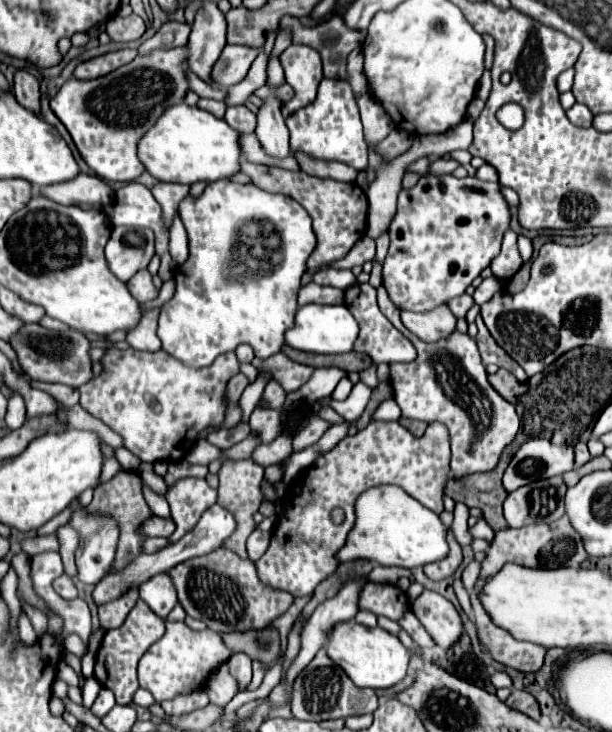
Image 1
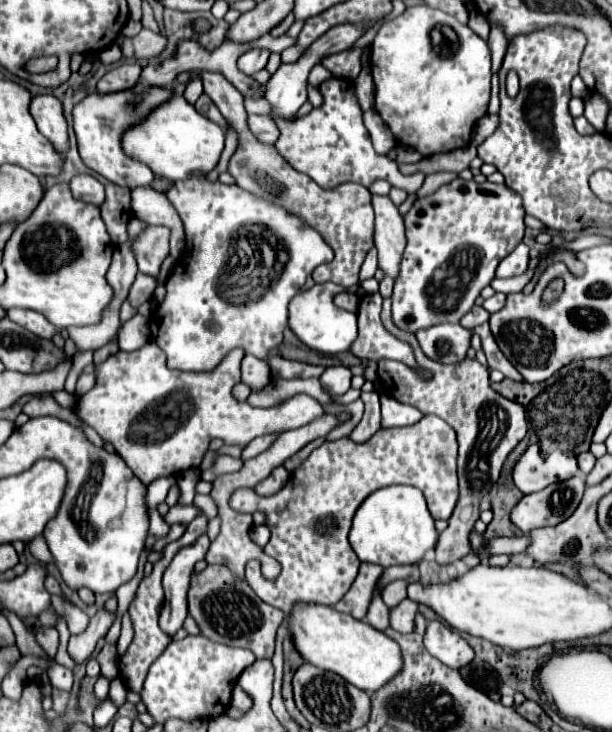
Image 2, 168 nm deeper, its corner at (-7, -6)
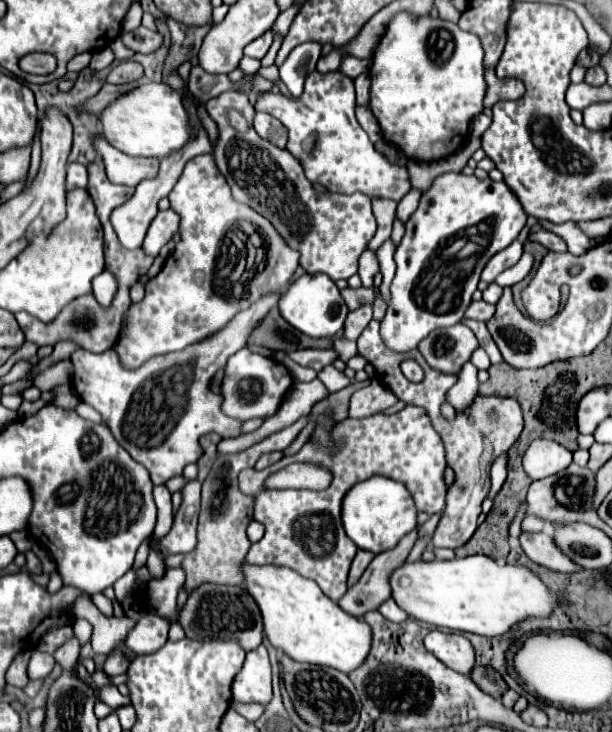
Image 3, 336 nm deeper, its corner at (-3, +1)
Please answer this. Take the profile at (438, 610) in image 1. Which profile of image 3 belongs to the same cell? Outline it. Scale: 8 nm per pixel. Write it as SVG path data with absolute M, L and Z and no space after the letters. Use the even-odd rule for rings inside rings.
M431 630L425 636L425 648L437 656L445 666L453 668L455 672L469 674L475 664L475 652L469 640L461 634L445 634L439 630Z

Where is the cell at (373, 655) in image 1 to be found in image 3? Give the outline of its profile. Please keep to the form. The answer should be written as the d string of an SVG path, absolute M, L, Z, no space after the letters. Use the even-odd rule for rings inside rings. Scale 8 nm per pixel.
M243 564L243 572L243 586L257 600L263 614L265 634L275 648L281 648L297 662L331 666L345 674L351 674L357 666L361 666L361 662L365 662L373 642L371 626L365 620L341 610L341 606L329 600L329 596L325 596L313 580L281 566Z

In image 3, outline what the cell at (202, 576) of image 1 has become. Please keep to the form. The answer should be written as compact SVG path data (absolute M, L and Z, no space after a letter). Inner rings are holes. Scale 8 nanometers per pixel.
M201 584L197 590L189 592L179 622L191 640L237 640L247 652L255 650L263 642L261 610L243 586Z

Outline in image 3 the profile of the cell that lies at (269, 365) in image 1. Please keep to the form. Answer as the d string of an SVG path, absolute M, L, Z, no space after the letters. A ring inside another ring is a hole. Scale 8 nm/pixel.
M297 350L289 354L289 358L301 366L309 366L315 372L319 372L327 364L331 364L337 356L335 356L335 350Z

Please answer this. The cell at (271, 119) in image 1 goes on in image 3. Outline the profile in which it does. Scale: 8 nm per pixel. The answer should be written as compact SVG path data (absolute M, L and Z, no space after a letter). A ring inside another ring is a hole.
M305 42L291 50L287 60L279 66L279 78L285 82L289 92L303 92L305 76L309 76L315 70L319 56L319 42Z

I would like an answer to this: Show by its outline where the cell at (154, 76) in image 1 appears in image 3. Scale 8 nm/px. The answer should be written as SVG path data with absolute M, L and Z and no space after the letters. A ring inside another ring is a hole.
M103 136L93 138L93 148L97 156L103 160L107 178L113 184L125 184L125 186L137 186L145 178L153 178L159 170L159 160L157 158L133 158L117 148L109 146Z

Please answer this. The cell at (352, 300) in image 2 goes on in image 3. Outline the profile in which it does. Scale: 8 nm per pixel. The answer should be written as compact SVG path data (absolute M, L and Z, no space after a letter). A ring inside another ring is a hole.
M345 288L345 290L341 290L341 296L343 296L347 308L355 310L363 302L373 302L373 288L357 288L357 290Z

